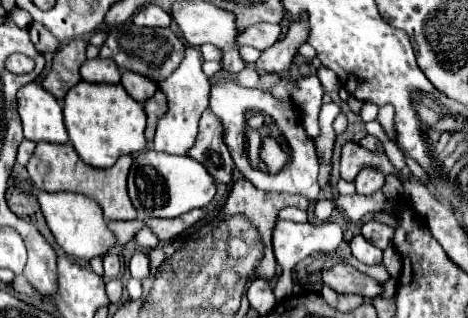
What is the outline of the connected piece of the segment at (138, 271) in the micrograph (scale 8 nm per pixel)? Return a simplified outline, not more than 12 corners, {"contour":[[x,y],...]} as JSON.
{"contour":[[143,251],[129,261],[131,277],[143,279],[149,273],[149,259]]}

